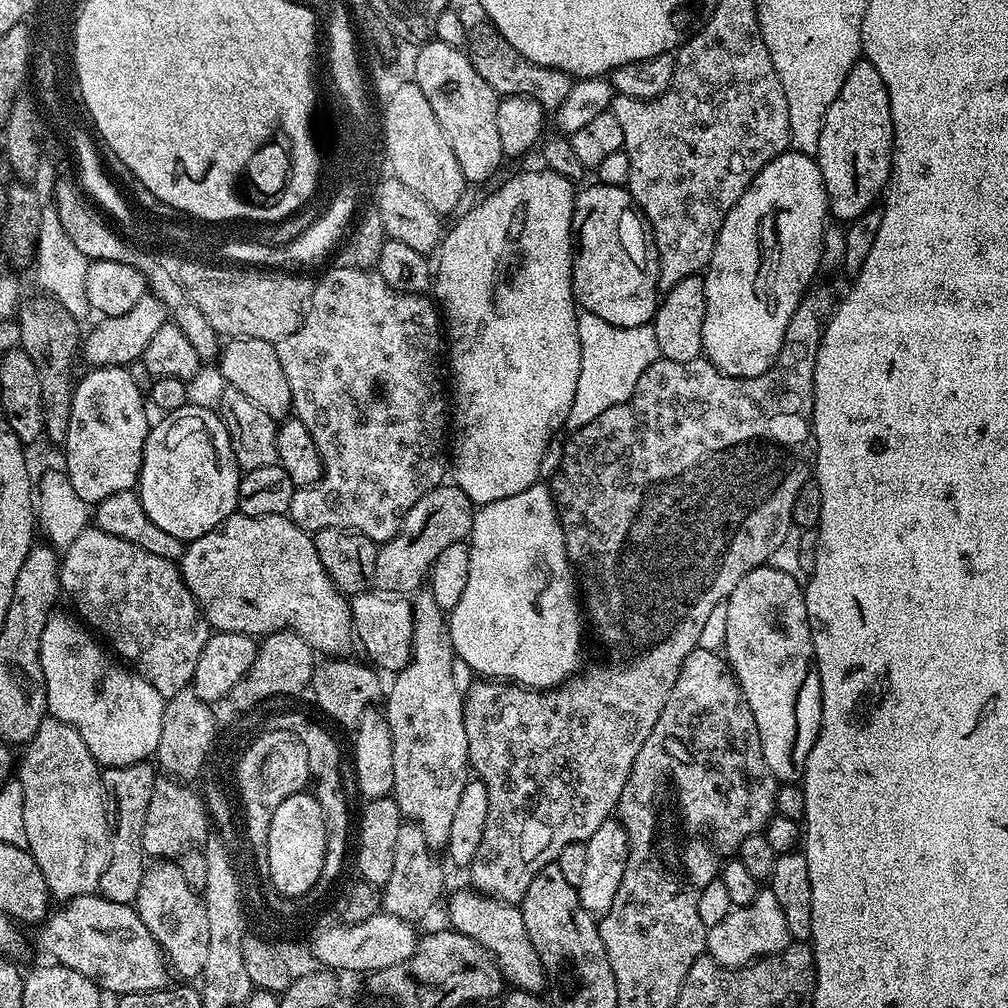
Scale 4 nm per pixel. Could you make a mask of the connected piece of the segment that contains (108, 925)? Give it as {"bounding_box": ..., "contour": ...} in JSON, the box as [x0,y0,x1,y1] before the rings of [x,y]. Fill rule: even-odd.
{"bounding_box":[40,894,170,993],"contour":[[[99,894],[76,896],[60,906],[57,912],[55,909],[48,919],[43,921],[40,930],[40,940],[55,963],[70,970],[78,970],[78,974],[90,978],[105,993],[159,992],[169,987],[170,965],[160,950],[159,942],[152,937],[150,930],[146,930],[133,905],[110,902]]]}

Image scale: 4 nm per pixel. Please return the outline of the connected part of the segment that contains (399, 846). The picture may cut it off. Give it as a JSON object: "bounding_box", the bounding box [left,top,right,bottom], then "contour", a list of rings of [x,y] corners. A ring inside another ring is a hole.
{"bounding_box":[382,823,444,922],"contour":[[[401,823],[398,838],[394,842],[394,867],[390,870],[390,878],[382,886],[384,892],[383,911],[390,916],[397,916],[399,920],[417,922],[436,904],[440,891],[444,888],[444,872],[436,865],[433,851],[420,829],[415,823]]]}

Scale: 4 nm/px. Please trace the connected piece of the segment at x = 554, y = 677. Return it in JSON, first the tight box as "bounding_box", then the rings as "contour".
{"bounding_box":[448,482,582,690],"contour":[[[537,482],[530,485],[526,490],[522,490],[522,494],[510,494],[510,498],[498,498],[498,502],[490,502],[483,505],[472,517],[472,531],[470,533],[468,553],[470,554],[470,575],[468,581],[466,581],[466,591],[462,593],[458,606],[450,609],[450,615],[448,616],[452,651],[458,657],[459,663],[461,665],[469,664],[474,671],[480,672],[476,674],[479,674],[481,677],[503,678],[505,681],[515,682],[530,688],[547,690],[557,684],[563,684],[569,676],[577,671],[576,655],[580,652],[580,616],[582,620],[582,608],[581,605],[580,608],[576,605],[578,584],[574,579],[573,565],[568,562],[562,526],[556,513],[556,503],[552,500],[549,485],[544,482]]]}

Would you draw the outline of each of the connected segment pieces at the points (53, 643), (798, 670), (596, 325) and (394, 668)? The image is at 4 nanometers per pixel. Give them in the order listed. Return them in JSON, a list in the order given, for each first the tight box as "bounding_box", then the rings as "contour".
[{"bounding_box":[40,614,166,768],"contour":[[[59,614],[48,617],[40,643],[48,716],[76,728],[82,742],[86,742],[86,750],[104,768],[147,761],[155,757],[158,738],[162,738],[166,698],[135,671],[117,662],[107,651],[104,653],[95,639],[79,619]]]},{"bounding_box":[722,566,820,781],"contour":[[[771,566],[750,570],[750,574],[746,574],[728,595],[726,615],[726,636],[722,648],[728,667],[740,683],[754,714],[754,722],[758,722],[766,766],[770,766],[777,781],[803,781],[808,755],[820,733],[820,676],[815,671],[812,631],[801,581]]]},{"bounding_box":[567,311,661,430],"contour":[[[581,311],[578,322],[578,342],[580,343],[580,369],[578,370],[578,390],[574,390],[574,406],[570,406],[567,427],[575,430],[594,422],[598,414],[610,410],[610,406],[626,403],[638,386],[638,378],[655,360],[661,359],[658,338],[654,338],[651,324],[642,326],[614,326],[598,318],[598,314]]]},{"bounding_box":[350,587,412,674],"contour":[[[373,587],[367,592],[360,592],[351,597],[350,603],[352,605],[354,636],[355,639],[360,639],[360,644],[364,647],[365,654],[369,656],[367,659],[377,669],[383,670],[385,668],[389,674],[401,672],[412,657],[412,600],[405,593],[391,592],[390,590]]]}]

